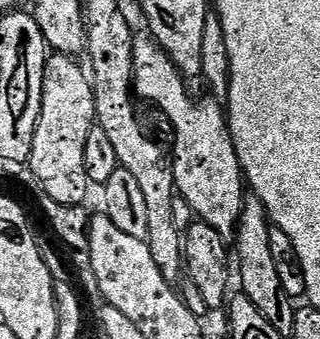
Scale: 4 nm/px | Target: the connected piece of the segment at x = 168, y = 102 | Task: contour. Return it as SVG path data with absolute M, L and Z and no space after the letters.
M148 35L135 40L135 88L145 100L154 100L173 123L177 141L171 148L173 177L180 199L191 206L200 223L219 230L226 242L234 239L241 211L247 199L247 181L237 157L237 144L233 139L227 112L213 100L192 100L190 85L177 69L175 62Z

